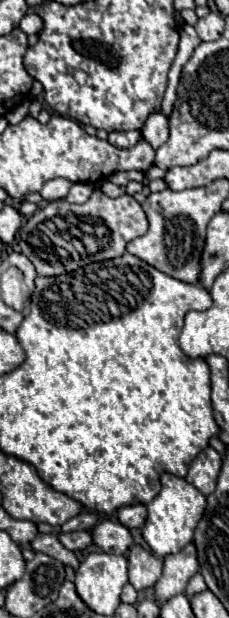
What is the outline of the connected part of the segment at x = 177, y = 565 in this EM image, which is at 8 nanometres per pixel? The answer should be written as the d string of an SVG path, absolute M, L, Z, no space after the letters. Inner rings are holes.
M190 542L184 546L178 554L164 558L164 574L154 586L154 594L158 602L168 600L168 596L176 596L186 590L188 580L198 574L198 558L196 558L196 546Z

